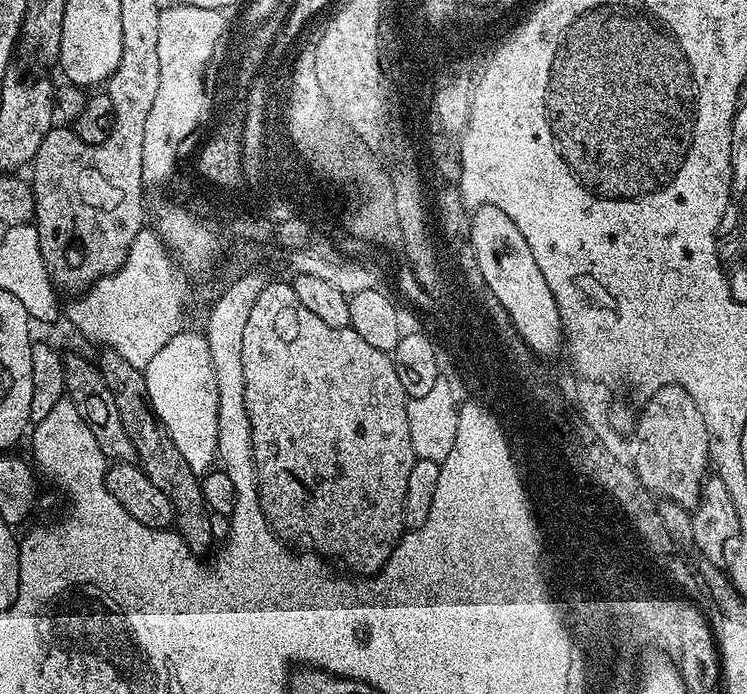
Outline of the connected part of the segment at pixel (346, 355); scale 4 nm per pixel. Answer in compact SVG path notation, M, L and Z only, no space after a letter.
M268 282L265 283L262 294L258 294L257 300L254 301L254 306L250 309L250 318L246 322L246 331L244 331L242 337L242 363L243 381L245 382L246 413L249 415L253 440L253 458L256 463L257 490L260 491L261 506L268 519L268 525L270 525L270 527L275 530L276 535L285 542L292 544L298 542L300 544L297 545L300 545L303 549L313 550L332 562L341 560L341 562L349 568L345 568L349 573L359 574L360 576L375 576L383 564L390 558L390 554L396 549L396 543L400 541L401 536L403 536L406 531L404 527L406 478L410 478L410 470L414 470L414 462L418 459L414 454L414 446L410 442L410 426L408 425L408 401L410 397L402 390L402 382L398 382L398 370L394 370L394 362L392 361L391 355L382 350L377 350L374 346L369 346L368 343L350 327L339 328L338 326L326 326L326 322L322 322L322 318L318 318L318 314L306 310L306 306L302 306L302 302L298 302L298 294L294 294L291 283L272 284L272 282Z

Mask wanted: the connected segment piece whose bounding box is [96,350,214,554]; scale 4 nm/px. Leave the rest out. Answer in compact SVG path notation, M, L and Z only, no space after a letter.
M107 350L99 353L97 367L106 382L110 386L110 394L114 394L114 403L118 405L118 414L122 417L122 426L126 426L126 434L130 434L130 442L134 442L134 450L138 457L138 463L146 478L166 494L172 503L174 513L174 528L180 537L188 543L188 549L197 554L204 551L212 544L213 517L207 505L204 504L201 477L182 458L178 446L174 446L174 438L166 430L166 426L156 419L151 404L148 403L148 391L144 381L144 373L141 369L130 366L117 352Z

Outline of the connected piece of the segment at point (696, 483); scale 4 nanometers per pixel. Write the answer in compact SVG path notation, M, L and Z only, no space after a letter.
M671 384L662 386L653 396L643 401L644 409L639 409L636 421L634 441L636 450L631 453L634 463L639 464L640 475L645 484L652 485L656 492L664 492L665 500L672 500L686 509L693 509L700 500L700 491L710 472L710 445L706 422L702 422L702 414L698 406L694 406L694 398L682 390L682 386Z

